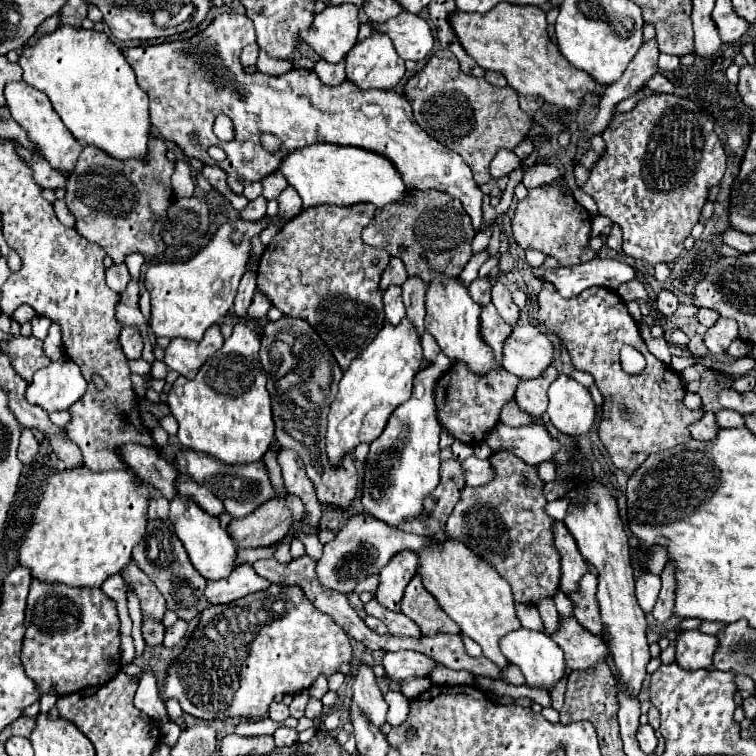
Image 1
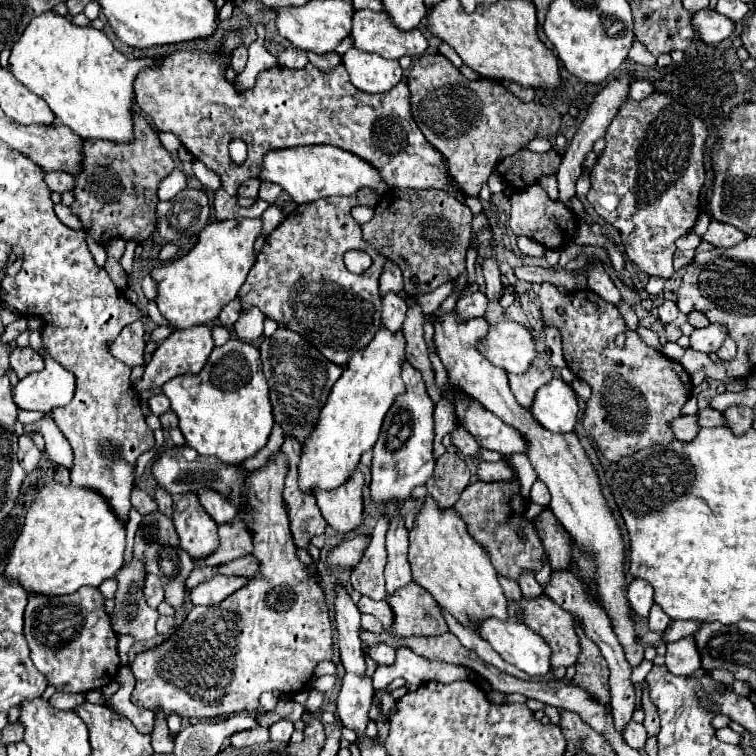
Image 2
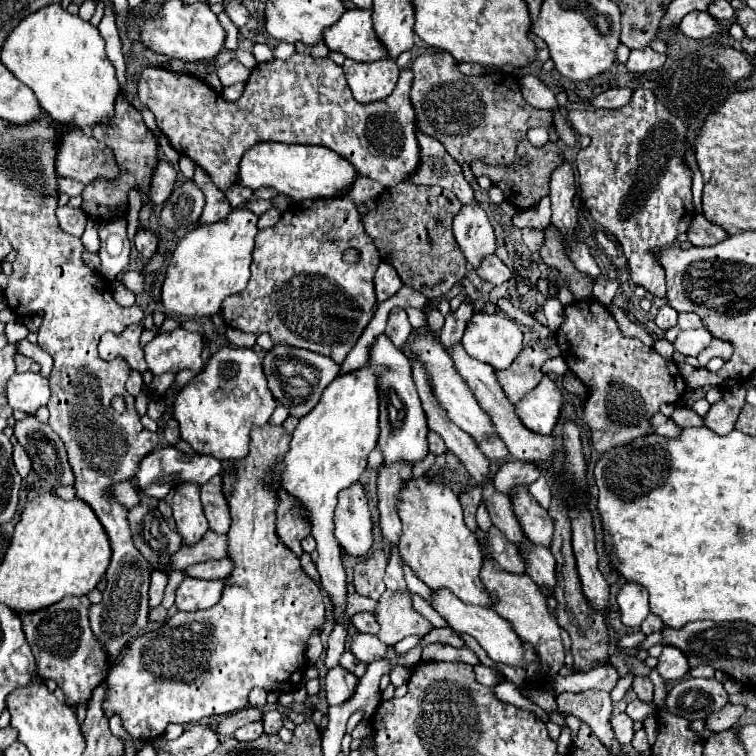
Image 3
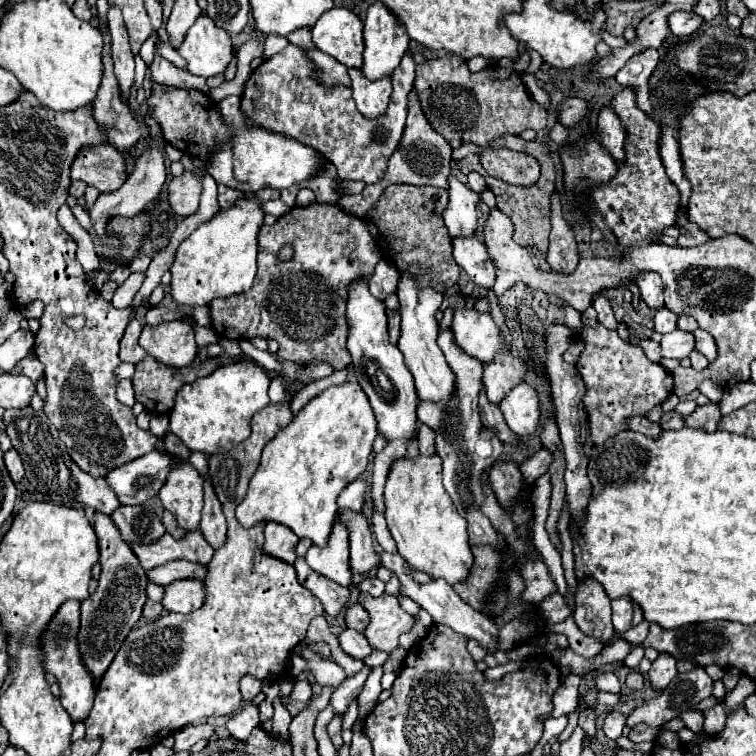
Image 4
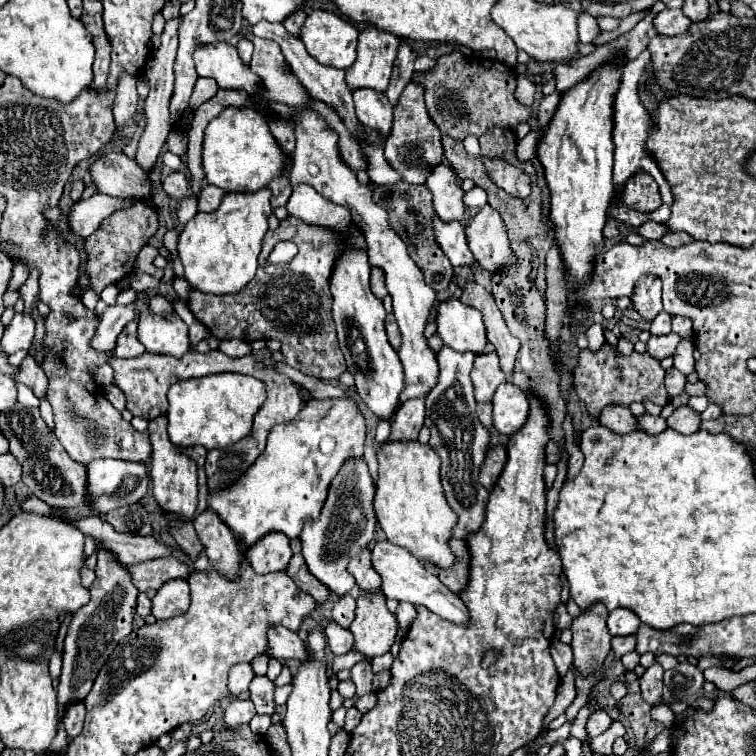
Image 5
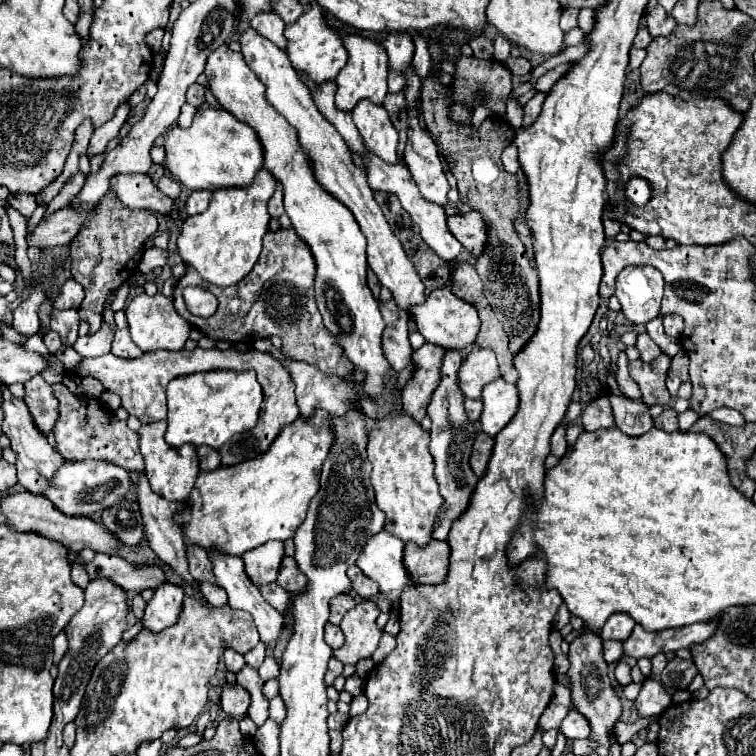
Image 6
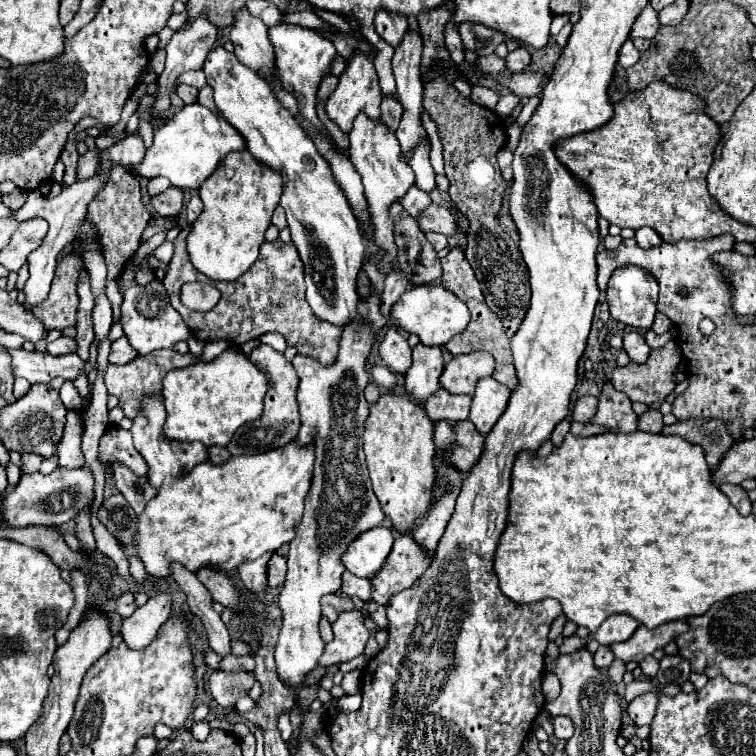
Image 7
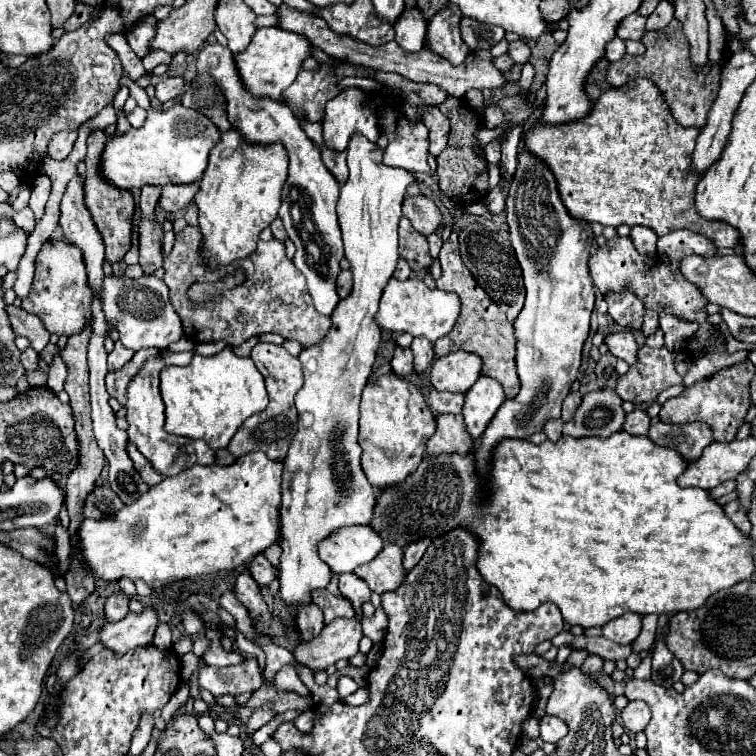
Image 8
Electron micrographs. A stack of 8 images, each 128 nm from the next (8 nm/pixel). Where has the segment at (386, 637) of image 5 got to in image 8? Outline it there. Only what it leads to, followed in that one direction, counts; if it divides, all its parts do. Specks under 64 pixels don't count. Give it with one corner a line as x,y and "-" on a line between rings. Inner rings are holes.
338,618
326,624
320,636
312,638
308,644
300,644
294,656
312,670
326,670
338,660
354,658
360,650
362,636
362,626
356,618

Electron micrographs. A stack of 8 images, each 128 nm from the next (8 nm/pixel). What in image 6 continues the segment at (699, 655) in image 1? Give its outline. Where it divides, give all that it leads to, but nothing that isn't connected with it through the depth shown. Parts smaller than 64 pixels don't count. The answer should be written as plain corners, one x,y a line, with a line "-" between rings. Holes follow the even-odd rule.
646,678
642,682
642,690
636,698
636,708
642,716
662,714
672,706
672,696
662,688
662,684
654,678

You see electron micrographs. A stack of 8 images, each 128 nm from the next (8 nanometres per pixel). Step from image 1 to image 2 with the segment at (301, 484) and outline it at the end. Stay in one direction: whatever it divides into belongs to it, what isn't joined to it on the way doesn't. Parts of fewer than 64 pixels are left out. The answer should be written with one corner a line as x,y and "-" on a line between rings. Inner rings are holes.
286,436
282,444
282,454
288,458
288,474
284,484
284,502
290,510
290,528
294,536
294,544
298,548
306,548
312,536
322,534
326,528
326,520
316,506
312,492
302,492
298,486
298,462
302,456
302,446
294,436

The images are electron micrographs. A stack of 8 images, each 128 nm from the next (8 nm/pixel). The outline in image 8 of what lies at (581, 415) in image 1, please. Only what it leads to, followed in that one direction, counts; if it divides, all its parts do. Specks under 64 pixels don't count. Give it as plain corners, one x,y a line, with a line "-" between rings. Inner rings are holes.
480,376
476,384
466,392
466,404
464,404
464,422
468,426
468,432
474,440
482,436
490,420
494,418
500,404
506,400
506,394
502,386
488,376

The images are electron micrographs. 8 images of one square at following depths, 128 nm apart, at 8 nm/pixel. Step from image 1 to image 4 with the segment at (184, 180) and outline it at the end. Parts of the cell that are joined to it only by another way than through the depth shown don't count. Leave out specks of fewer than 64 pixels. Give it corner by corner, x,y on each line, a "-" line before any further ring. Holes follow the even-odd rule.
150,146
138,160
134,166
134,172
128,176
128,180
122,184
120,190
110,192
110,194
100,194
96,204
90,210
90,218
94,222
94,228
100,236
106,236
108,232
108,222
114,216
126,216
126,218
134,218
136,214
140,214
150,202
154,202
162,188
166,184
166,166
164,166
164,156
162,150
158,146

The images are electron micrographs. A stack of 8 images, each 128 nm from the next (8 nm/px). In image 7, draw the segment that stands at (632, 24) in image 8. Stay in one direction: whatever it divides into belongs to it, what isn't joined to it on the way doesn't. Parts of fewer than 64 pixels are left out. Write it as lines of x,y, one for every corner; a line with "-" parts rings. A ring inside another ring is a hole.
646,6
642,10
642,14
638,16
638,20
634,22
634,28
630,32
630,38
652,38
656,36
656,32
660,30
660,22
658,22
658,10
654,10
652,6

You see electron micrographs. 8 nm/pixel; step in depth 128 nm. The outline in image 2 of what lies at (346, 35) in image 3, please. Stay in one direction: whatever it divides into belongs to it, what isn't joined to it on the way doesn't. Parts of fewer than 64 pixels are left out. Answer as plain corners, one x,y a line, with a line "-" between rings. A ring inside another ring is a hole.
358,10
354,14
352,38
356,48
396,60
402,56
422,56
428,48
428,40
418,28
398,28
394,20
388,16
388,12

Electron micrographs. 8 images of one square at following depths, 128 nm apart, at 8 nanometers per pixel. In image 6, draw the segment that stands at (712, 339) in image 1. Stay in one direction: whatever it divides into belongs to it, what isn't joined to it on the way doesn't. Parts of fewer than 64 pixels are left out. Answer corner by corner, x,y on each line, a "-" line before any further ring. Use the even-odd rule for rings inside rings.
644,332
644,334
638,334
638,342
636,342
636,348
640,350
640,358
644,362
652,362
658,354
662,354
660,346
654,344
654,340
650,340
650,336

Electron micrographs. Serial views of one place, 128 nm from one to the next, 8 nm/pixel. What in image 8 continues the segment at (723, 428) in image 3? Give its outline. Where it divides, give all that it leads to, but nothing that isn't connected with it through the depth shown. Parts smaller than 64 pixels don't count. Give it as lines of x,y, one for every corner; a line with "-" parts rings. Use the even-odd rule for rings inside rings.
634,410
630,414
626,414
626,424
624,424
624,430
630,432
630,434
636,434
636,436
644,436
648,434
648,428
650,428
650,416
644,412
644,410

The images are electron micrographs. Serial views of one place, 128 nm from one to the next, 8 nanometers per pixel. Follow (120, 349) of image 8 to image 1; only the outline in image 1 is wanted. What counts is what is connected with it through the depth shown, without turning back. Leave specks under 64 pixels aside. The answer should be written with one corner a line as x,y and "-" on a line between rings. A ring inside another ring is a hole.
122,328
120,332
120,346
122,346
122,352
126,354
128,360
136,360
142,356
142,338
140,338
140,332
136,328

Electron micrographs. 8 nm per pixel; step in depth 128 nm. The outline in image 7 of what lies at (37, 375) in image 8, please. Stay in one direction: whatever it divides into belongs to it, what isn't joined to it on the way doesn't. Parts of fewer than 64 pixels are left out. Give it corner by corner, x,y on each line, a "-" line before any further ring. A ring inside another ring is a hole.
8,348
8,354
12,356
14,376
22,376
30,384
48,384
56,376
64,380
76,380
80,374
88,374
92,370
90,362
84,362
78,354
52,356
48,352
28,352
24,348

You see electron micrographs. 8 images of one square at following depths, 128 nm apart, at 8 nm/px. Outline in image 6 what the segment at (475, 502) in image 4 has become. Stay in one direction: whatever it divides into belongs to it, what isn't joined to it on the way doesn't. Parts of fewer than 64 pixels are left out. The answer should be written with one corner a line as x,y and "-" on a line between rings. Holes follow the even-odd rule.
446,350
440,366
442,380
438,388
432,394
432,402
428,406
428,416
432,420
432,430
430,430
430,454
434,456
436,462
436,480
440,484
440,494
444,496
444,506
438,516
438,524
434,524
434,538
436,540
446,540
448,532
470,506
472,494
478,484
478,476
474,474
470,466
470,456
474,450
474,440
476,440
476,426
468,418
464,410
464,394
458,386
458,370
462,366
462,356
456,350

